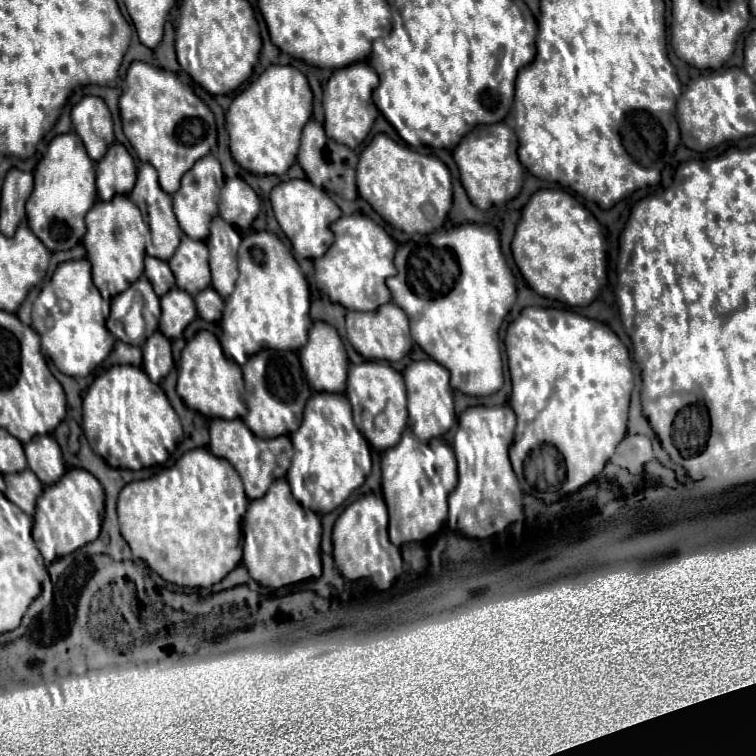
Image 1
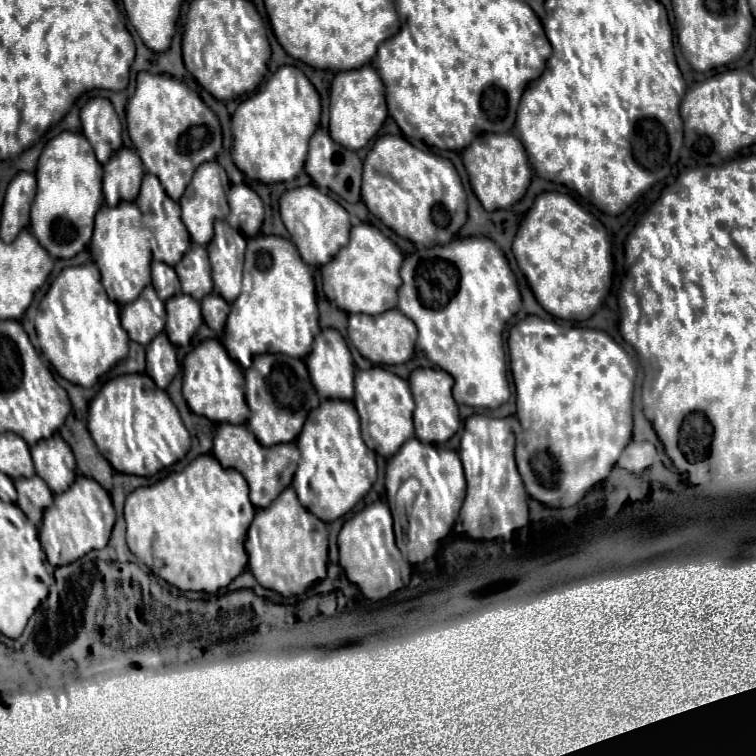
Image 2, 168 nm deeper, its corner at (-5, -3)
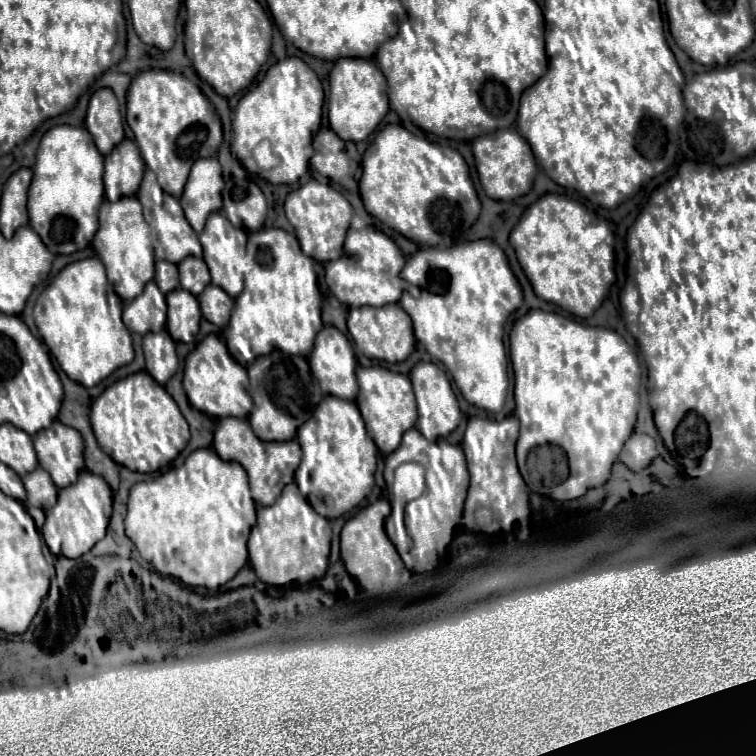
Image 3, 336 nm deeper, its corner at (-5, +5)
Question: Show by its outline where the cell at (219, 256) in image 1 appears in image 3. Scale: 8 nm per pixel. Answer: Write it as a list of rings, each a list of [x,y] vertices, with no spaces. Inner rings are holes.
[[[217,211],[209,215],[207,225],[199,235],[199,241],[203,245],[203,259],[211,271],[211,283],[215,283],[217,287],[223,287],[223,291],[227,291],[227,295],[235,299],[243,289],[241,261],[243,261],[243,251],[246,251],[246,244],[249,241],[249,232],[234,227],[225,215],[221,215],[221,211]]]

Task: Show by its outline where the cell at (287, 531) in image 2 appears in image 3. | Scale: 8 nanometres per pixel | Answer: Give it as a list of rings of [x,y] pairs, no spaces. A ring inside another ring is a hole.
[[[289,483],[273,505],[257,509],[257,527],[251,529],[247,541],[249,563],[257,577],[268,585],[310,583],[325,575],[330,543],[329,521],[315,513],[295,483]]]

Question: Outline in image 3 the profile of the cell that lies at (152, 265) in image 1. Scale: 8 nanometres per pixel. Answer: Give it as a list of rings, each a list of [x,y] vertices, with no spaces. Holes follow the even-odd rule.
[[[157,261],[155,265],[155,283],[159,285],[159,289],[167,295],[169,291],[179,287],[179,275],[177,275],[177,265],[167,263],[167,261]]]

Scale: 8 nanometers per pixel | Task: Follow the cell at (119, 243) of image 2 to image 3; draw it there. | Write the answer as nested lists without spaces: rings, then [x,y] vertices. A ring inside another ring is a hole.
[[[123,197],[115,203],[105,201],[99,209],[99,231],[93,239],[93,249],[97,257],[103,261],[107,269],[109,283],[115,287],[115,293],[123,301],[135,299],[147,281],[153,279],[155,273],[155,255],[153,255],[153,241],[151,229],[143,219],[141,203],[137,197]]]

